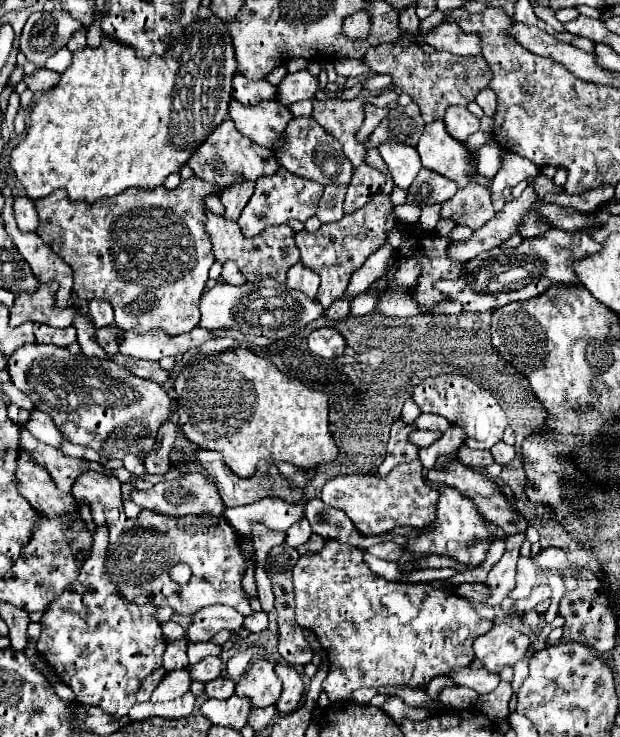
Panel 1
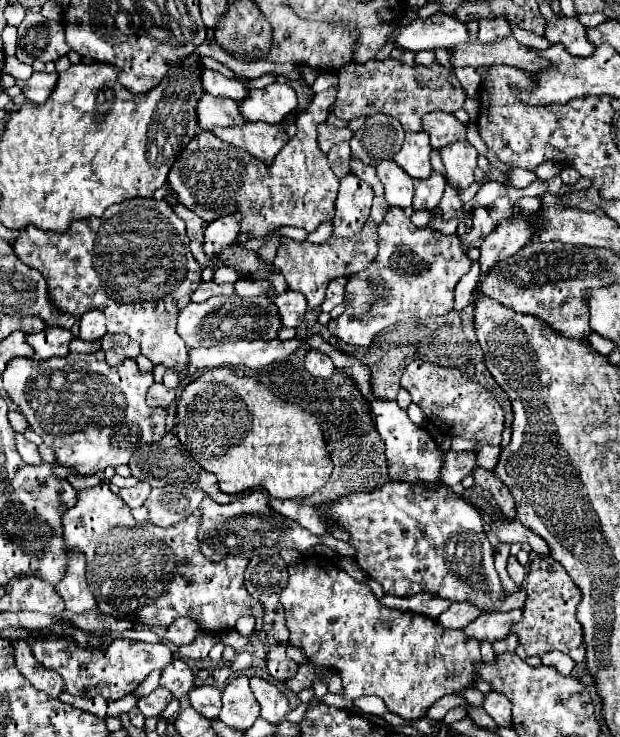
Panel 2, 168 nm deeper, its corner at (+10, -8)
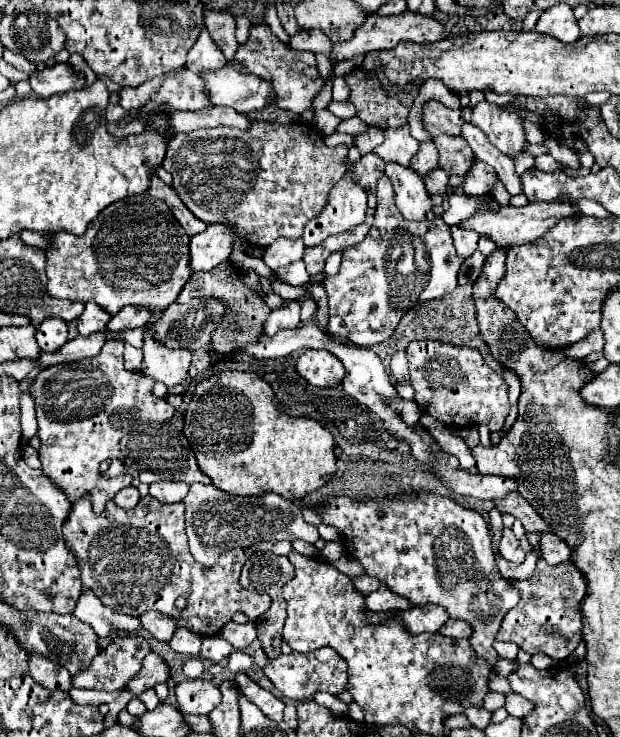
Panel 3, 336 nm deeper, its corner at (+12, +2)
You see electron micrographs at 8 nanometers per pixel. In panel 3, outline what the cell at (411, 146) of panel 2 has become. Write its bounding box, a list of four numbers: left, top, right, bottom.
[374,126,420,166]

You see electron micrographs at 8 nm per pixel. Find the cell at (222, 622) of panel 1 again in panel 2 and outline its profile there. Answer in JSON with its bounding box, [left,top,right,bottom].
[166,618,200,646]

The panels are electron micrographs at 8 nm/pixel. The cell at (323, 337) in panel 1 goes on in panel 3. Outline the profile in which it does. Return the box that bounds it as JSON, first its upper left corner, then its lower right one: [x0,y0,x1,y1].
[296,350,344,388]

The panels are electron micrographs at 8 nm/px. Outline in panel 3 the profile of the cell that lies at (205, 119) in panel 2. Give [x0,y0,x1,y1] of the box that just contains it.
[120,70,210,110]

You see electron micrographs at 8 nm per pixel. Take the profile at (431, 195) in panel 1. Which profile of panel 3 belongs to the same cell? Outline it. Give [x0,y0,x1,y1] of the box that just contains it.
[412,142,438,178]

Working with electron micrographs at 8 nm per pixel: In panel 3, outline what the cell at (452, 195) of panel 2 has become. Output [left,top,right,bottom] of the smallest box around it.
[424,168,450,196]

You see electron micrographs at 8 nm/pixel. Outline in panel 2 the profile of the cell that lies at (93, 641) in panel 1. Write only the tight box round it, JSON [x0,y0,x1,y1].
[32,640,172,700]

